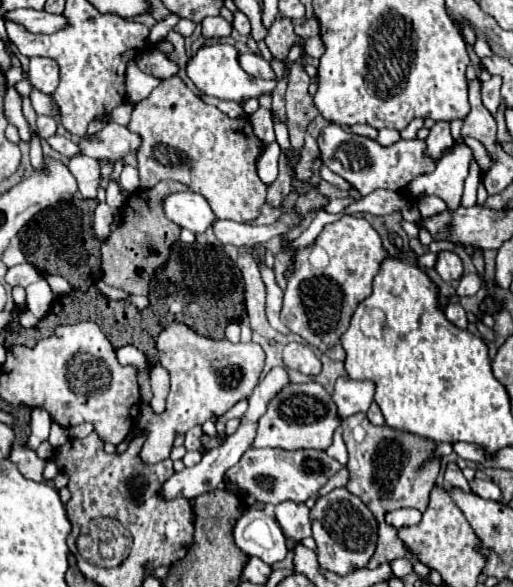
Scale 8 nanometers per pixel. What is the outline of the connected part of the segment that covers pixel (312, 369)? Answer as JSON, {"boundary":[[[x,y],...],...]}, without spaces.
{"boundary":[[[287,343],[283,349],[283,363],[287,369],[297,369],[305,375],[317,375],[321,371],[321,361],[309,345]]]}

